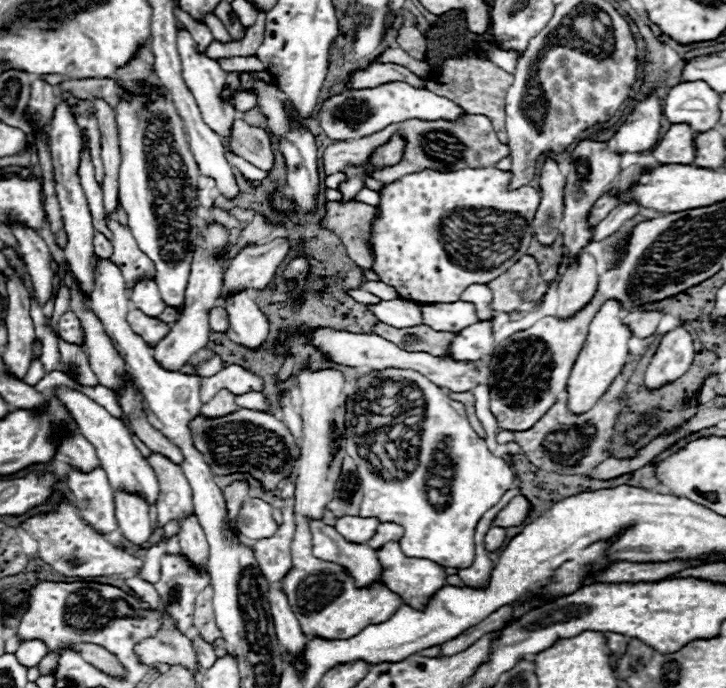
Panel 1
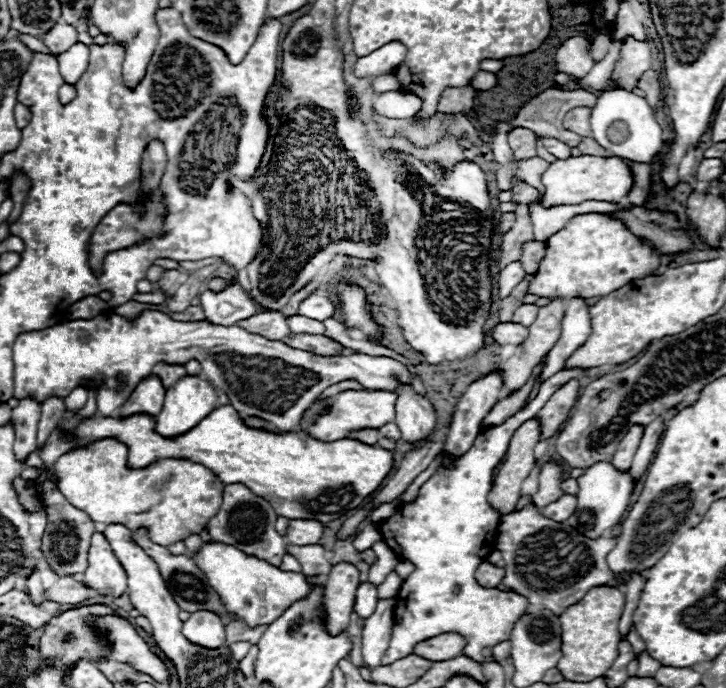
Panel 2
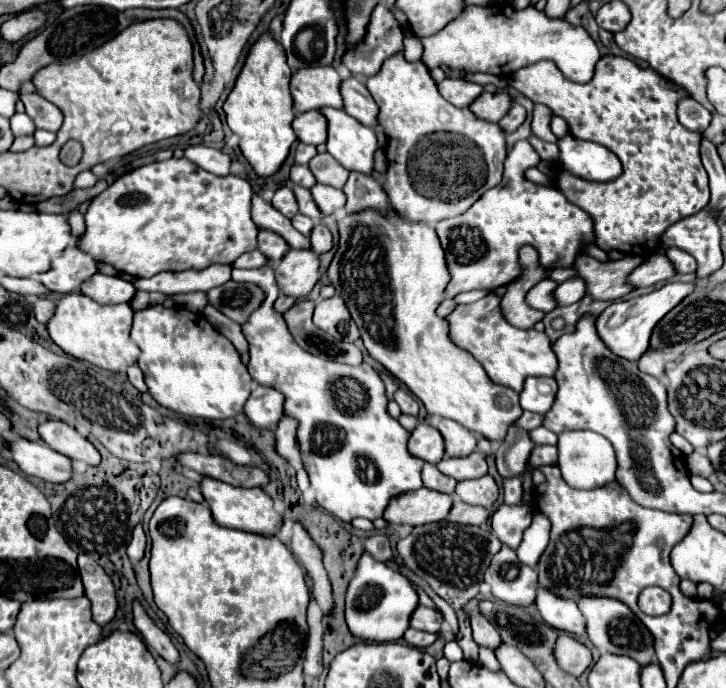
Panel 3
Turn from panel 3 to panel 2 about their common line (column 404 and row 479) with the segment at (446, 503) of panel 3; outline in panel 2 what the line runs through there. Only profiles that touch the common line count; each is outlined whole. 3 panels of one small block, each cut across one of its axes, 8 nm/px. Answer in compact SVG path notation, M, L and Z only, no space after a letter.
M538 420L524 422L512 436L510 448L494 472L492 490L488 502L500 512L500 516L510 514L520 498L520 486L524 478L534 470L534 446L540 440Z

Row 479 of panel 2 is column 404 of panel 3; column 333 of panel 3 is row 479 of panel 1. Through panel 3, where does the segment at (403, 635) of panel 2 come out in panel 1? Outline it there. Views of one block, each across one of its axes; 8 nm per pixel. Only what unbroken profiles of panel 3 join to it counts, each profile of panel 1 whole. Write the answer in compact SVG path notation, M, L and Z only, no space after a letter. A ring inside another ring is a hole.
M384 368L374 372L374 376L418 384L426 402L402 410L400 416L390 416L390 426L376 426L368 410L346 410L346 440L354 440L358 456L364 458L356 464L364 492L360 514L376 516L380 522L402 524L404 538L400 548L410 558L428 558L450 568L470 566L474 560L474 526L514 484L512 468L502 458L496 458L472 430L464 404L448 398L440 386L420 372ZM434 416L438 426L434 426ZM366 462L372 472L366 468ZM374 472L388 480L378 480Z

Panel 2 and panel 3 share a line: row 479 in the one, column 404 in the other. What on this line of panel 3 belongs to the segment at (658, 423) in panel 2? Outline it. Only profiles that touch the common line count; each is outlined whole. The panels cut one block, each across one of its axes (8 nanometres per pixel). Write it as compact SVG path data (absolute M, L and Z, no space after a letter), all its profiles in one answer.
M408 628L408 630L404 632L404 640L406 640L406 644L416 646L416 648L426 648L426 646L430 646L436 638L438 638L436 634L428 634L428 632L412 630L412 628Z

